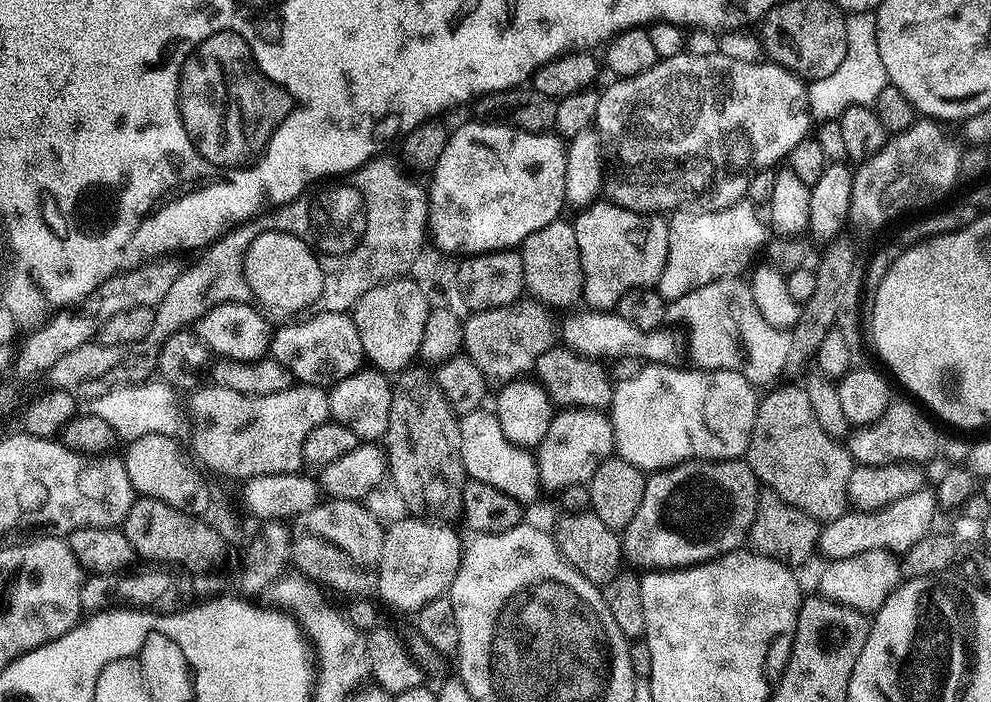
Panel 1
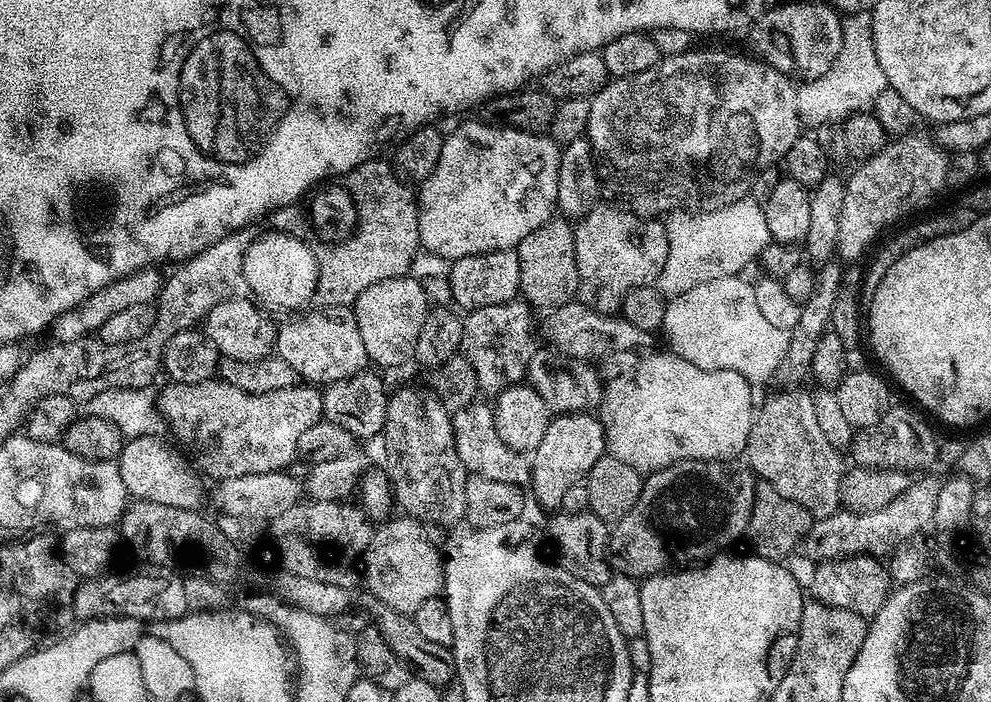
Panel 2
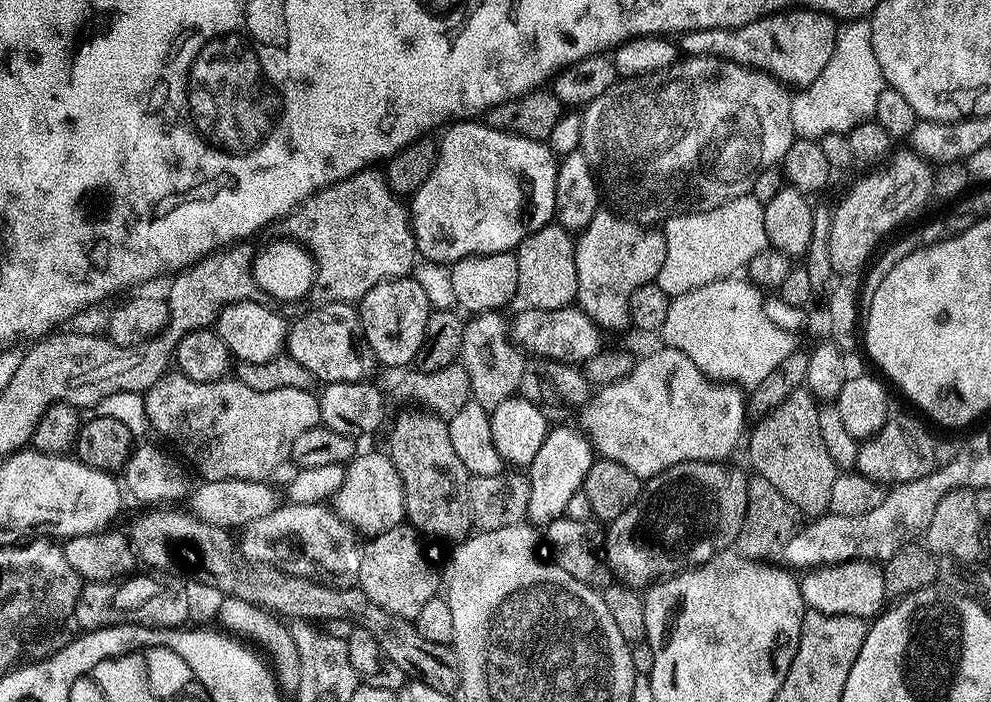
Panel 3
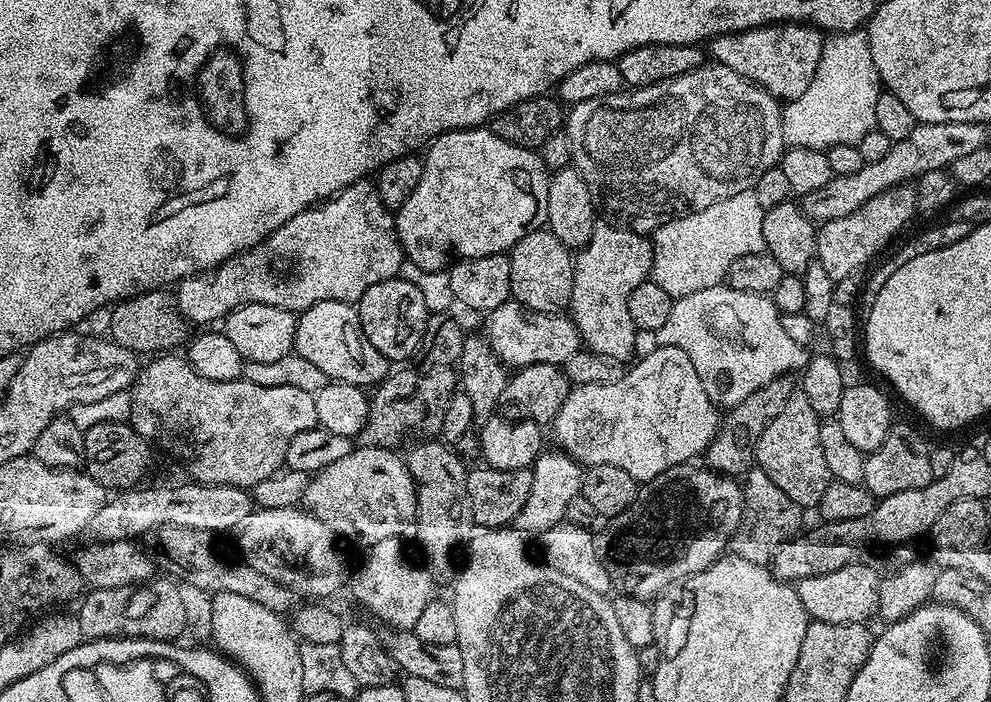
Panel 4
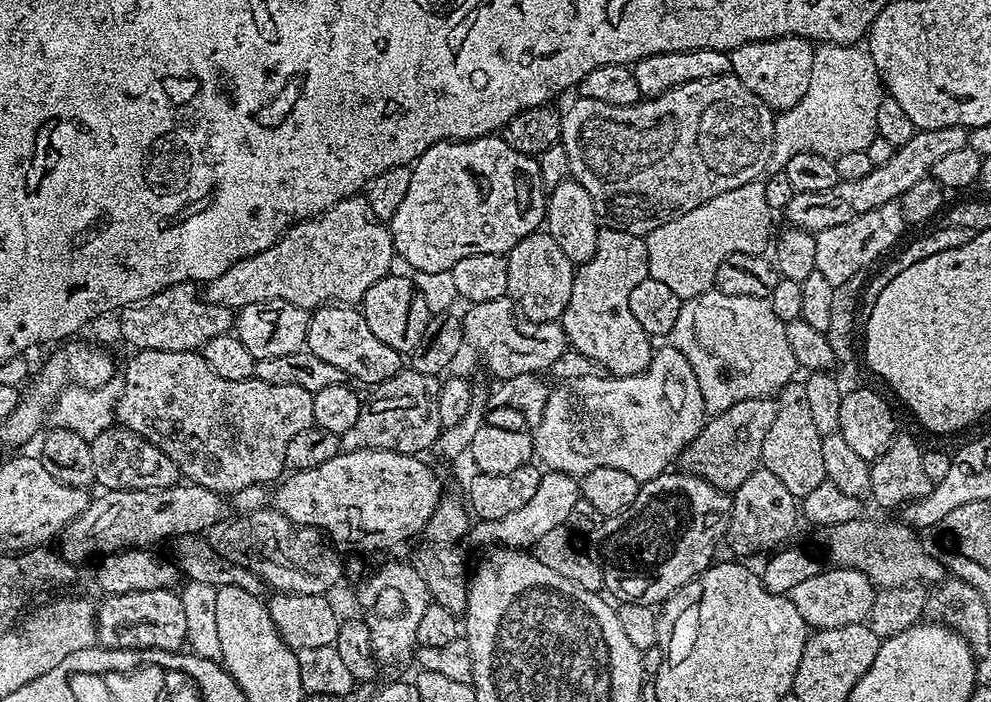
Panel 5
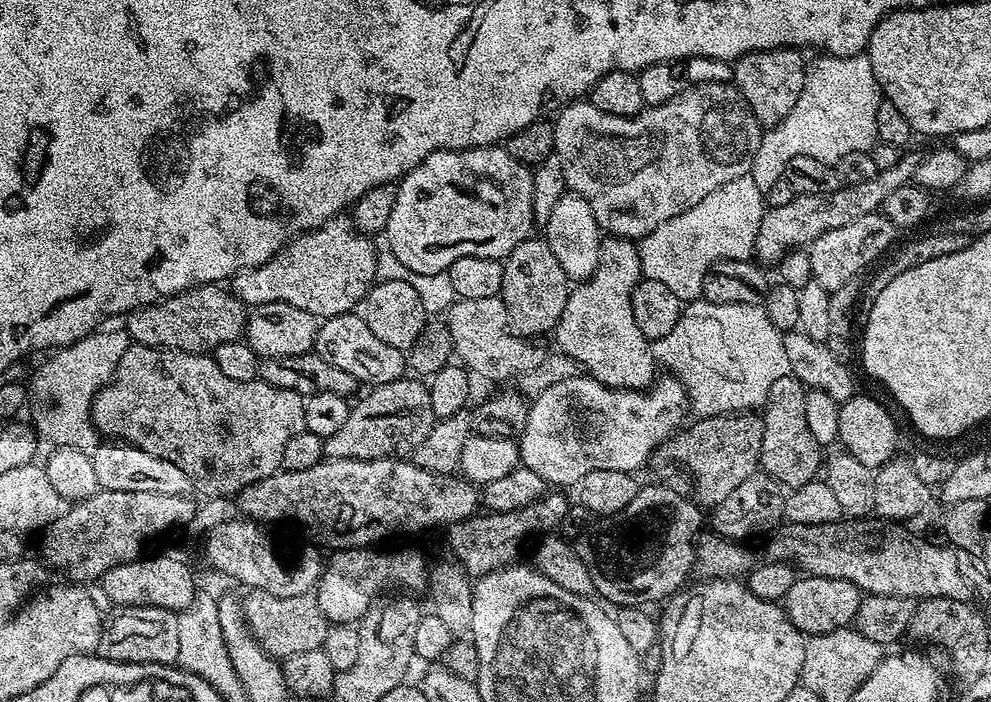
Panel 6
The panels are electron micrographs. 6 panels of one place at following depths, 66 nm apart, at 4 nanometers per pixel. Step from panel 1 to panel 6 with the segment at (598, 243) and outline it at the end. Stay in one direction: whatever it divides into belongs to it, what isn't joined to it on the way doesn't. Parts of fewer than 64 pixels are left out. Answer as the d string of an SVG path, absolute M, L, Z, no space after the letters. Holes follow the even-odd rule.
M605 235L600 241L594 274L569 291L562 318L554 329L555 347L608 388L644 390L657 375L653 345L638 330L638 322L634 322L632 295L641 279L639 247L625 236Z

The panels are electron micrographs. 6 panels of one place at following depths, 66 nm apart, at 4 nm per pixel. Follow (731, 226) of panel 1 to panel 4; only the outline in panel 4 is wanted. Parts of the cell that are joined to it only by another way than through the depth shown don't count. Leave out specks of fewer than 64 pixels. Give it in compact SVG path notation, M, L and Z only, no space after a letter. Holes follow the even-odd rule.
M749 190L742 194L734 194L722 202L714 202L714 206L706 206L706 210L698 210L686 214L677 220L666 222L651 233L652 242L652 275L650 279L666 294L673 298L686 294L698 294L698 290L706 290L715 284L725 283L730 262L742 258L746 254L765 251L762 238L762 222L766 209L758 206L755 191Z

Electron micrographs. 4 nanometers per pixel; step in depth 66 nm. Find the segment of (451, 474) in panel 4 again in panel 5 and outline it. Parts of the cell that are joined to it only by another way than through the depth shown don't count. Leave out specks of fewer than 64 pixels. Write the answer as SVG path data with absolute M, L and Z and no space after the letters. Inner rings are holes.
M444 498L434 510L433 517L426 522L424 531L419 534L414 544L416 545L414 563L418 574L422 574L426 582L431 603L457 614L468 611L470 568L468 572L467 566L464 565L463 554L456 552L456 543L459 542L460 536L467 537L469 532L470 512L465 501Z

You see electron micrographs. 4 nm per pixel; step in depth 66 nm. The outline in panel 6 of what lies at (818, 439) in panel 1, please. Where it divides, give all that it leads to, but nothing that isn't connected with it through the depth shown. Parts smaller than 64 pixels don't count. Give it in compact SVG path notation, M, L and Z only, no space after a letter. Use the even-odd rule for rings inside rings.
M789 374L778 378L778 382L770 386L770 394L766 394L766 402L762 409L764 429L760 468L774 477L777 484L788 490L806 486L806 482L817 479L822 472L822 445L814 442L814 434L810 434L810 426L806 423L807 397L804 383Z

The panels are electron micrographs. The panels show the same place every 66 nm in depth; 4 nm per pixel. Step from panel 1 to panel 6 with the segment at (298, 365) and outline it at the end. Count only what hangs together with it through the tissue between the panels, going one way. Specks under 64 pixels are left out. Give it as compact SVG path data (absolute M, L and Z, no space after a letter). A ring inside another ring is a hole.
M363 315L329 316L316 329L316 353L326 362L346 370L346 374L354 374L361 385L375 386L389 384L401 379L406 372L406 356L403 351L389 346L370 330Z

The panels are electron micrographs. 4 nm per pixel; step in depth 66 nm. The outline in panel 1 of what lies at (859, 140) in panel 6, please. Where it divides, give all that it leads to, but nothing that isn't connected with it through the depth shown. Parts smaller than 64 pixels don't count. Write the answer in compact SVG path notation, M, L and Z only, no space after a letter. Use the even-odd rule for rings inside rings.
M850 12L845 15L846 56L838 70L826 78L818 78L807 85L808 110L816 122L834 120L855 104L875 105L883 88L889 85L886 66L882 66L882 54L878 54L876 14L871 12Z

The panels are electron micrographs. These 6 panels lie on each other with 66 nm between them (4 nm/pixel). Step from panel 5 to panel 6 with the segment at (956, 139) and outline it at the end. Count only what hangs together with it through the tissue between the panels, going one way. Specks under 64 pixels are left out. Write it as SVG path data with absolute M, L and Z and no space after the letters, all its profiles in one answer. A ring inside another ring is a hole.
M901 155L900 161L890 170L877 172L870 182L858 182L858 186L849 184L834 190L834 194L797 194L794 202L786 206L768 208L764 213L762 222L758 228L758 238L756 239L755 259L761 265L779 265L780 259L793 250L803 249L818 239L826 230L838 230L838 226L847 226L849 222L858 222L866 214L877 211L881 203L886 200L887 195L893 190L898 190L898 186L909 183L915 177L917 157Z

